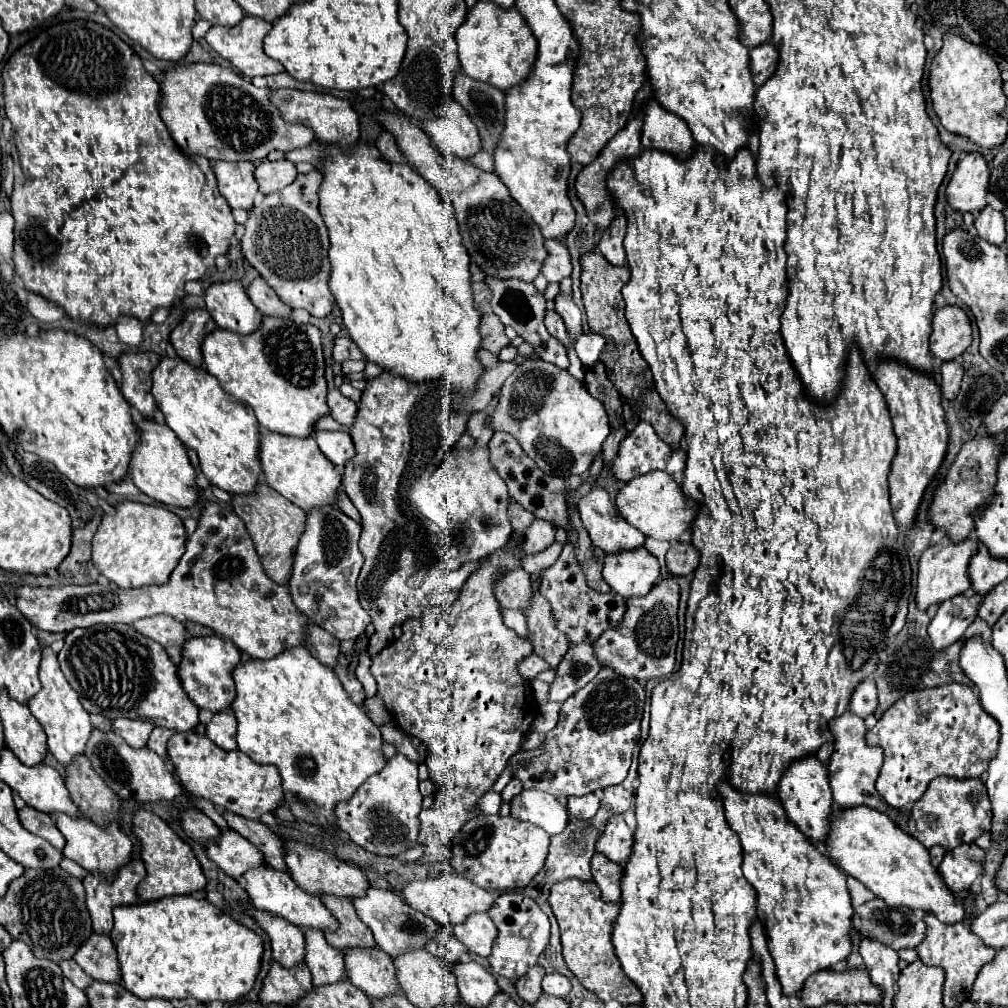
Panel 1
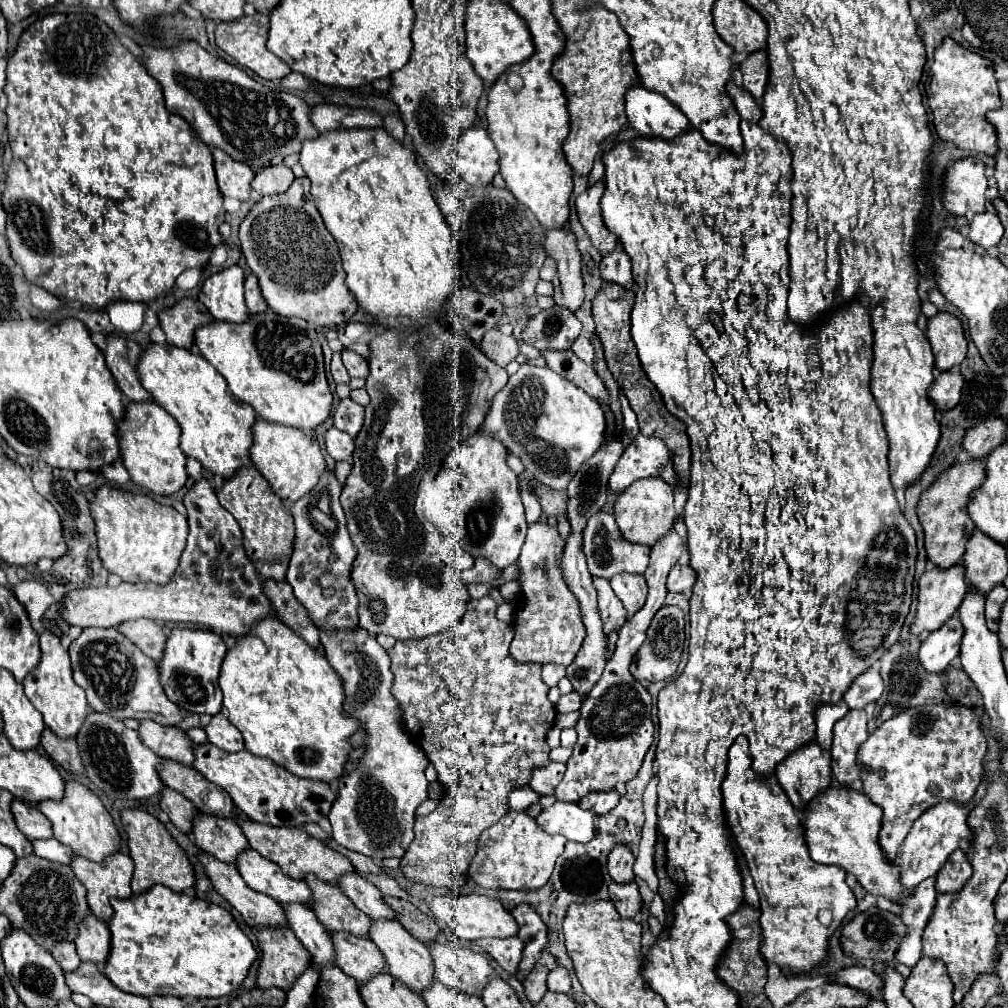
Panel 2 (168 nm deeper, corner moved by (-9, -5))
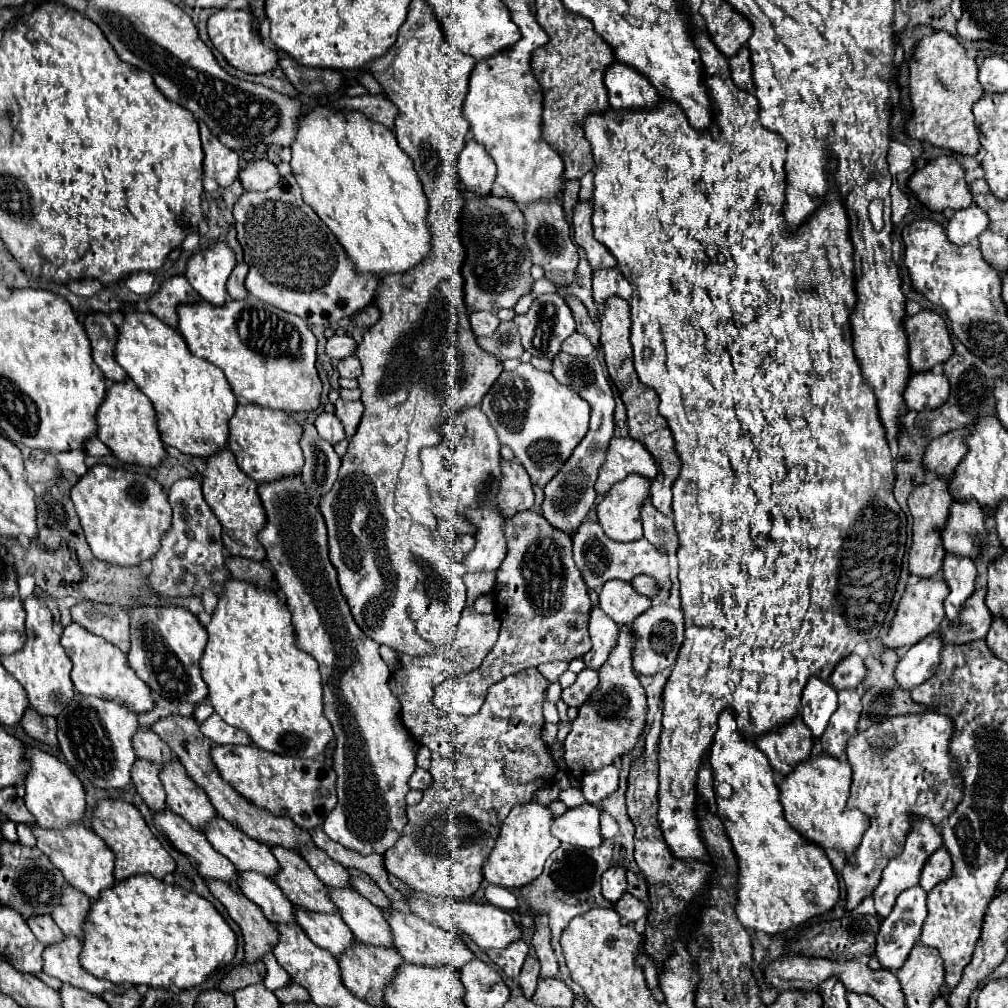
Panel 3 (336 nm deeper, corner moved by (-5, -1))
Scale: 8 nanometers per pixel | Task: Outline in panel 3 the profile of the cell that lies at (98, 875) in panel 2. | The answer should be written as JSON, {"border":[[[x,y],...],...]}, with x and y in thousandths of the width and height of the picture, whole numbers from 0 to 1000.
{"border":[[[31,816],[29,820],[31,820],[31,824],[33,824],[35,832],[37,832],[37,840],[64,868],[66,876],[70,876],[72,880],[82,884],[88,892],[98,890],[98,886],[102,882],[112,878],[114,850],[112,850],[110,842],[102,836],[102,832],[96,830],[88,820],[76,818],[76,816],[70,816],[63,824],[59,824],[59,822],[51,822],[51,824],[49,822],[39,822],[35,816]]]}

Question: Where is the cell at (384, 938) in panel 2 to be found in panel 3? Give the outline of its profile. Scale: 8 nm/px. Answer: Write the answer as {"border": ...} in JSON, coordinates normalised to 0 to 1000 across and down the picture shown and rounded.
{"border":[[[326,882],[326,892],[332,896],[336,910],[348,922],[354,934],[364,938],[388,939],[388,924],[376,900],[358,890],[352,882]]]}

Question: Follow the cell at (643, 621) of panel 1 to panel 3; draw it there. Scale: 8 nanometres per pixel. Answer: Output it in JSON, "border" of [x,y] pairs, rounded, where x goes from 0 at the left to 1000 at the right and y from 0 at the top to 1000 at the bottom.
{"border":[[[648,600],[638,610],[634,610],[634,614],[626,618],[626,626],[630,630],[630,640],[626,646],[628,666],[632,670],[650,670],[658,664],[664,664],[672,654],[674,642],[678,638],[678,626],[680,626],[678,606],[668,604],[664,600]]]}

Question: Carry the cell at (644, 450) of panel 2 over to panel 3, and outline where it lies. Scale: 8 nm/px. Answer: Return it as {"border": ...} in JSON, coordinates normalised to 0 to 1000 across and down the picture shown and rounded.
{"border":[[[608,434],[602,443],[600,457],[594,465],[590,487],[594,491],[600,491],[612,477],[620,475],[626,469],[632,469],[640,475],[650,475],[652,461],[638,439],[626,434]]]}

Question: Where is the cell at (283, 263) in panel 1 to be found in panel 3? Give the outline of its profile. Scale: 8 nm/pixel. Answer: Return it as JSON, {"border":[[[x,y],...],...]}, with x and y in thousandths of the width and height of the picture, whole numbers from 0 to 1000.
{"border":[[[291,174],[279,176],[279,180],[267,189],[243,189],[231,203],[235,239],[241,245],[243,261],[247,263],[243,285],[247,293],[261,301],[267,301],[279,309],[297,313],[309,322],[332,322],[342,314],[352,313],[370,299],[374,287],[374,275],[356,271],[342,247],[334,241],[328,227],[314,215],[314,211],[299,197],[299,188]]]}

